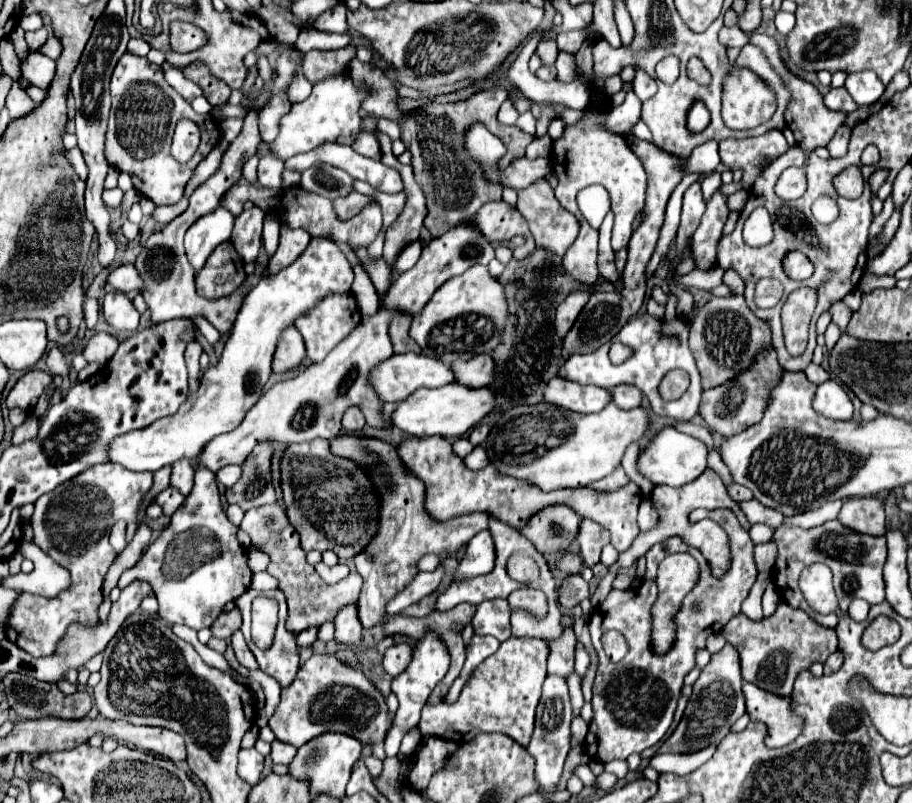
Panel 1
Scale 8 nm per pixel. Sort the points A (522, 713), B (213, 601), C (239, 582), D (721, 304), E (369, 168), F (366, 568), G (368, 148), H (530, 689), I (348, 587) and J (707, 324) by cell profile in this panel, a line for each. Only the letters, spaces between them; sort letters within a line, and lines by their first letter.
A H
B C
D J
E
F
G
I

